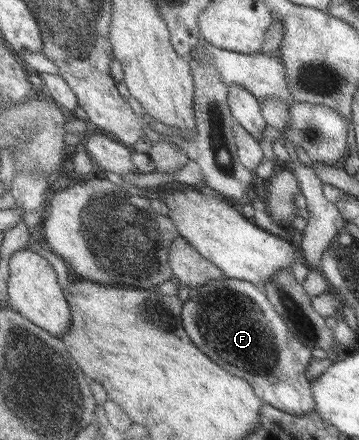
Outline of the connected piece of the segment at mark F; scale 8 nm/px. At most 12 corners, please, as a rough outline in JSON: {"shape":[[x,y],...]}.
{"shape":[[223,276],[182,310],[265,404],[315,412],[315,359],[262,287]]}

